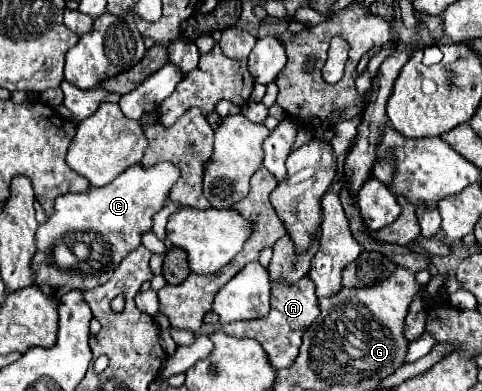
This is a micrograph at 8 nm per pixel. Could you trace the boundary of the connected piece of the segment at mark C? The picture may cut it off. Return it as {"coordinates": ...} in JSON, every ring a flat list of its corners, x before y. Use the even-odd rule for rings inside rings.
{"coordinates":[[161,162,151,168,143,168,137,164,121,172,107,186,89,186,81,194,57,196,53,204,53,214,37,228,37,252,31,260,31,270,35,276,33,284,49,298,57,298,59,292,65,294,73,288,87,292,103,286,111,278,117,264,141,244,141,232,151,230,153,214,157,214,165,206,169,188,177,182,177,178,179,168,175,164],[69,234,75,234,75,240,79,240,81,236,81,242,85,242,89,248,89,256,81,260,81,272,59,268,51,254,57,240,65,238,63,242,67,242,69,248,73,246,73,240,67,240]]}

